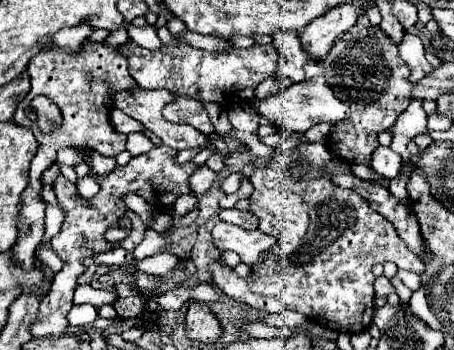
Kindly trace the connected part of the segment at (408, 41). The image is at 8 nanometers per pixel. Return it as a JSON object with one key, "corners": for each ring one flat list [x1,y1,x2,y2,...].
{"corners":[[404,34,404,40,400,42,398,48,400,48,400,56,406,60,406,64,412,70,410,82,412,82,412,86,416,86,420,82,420,78,424,78,426,74,432,72,432,66,424,58,424,52,426,52,424,44,422,44,422,40,418,36]]}

